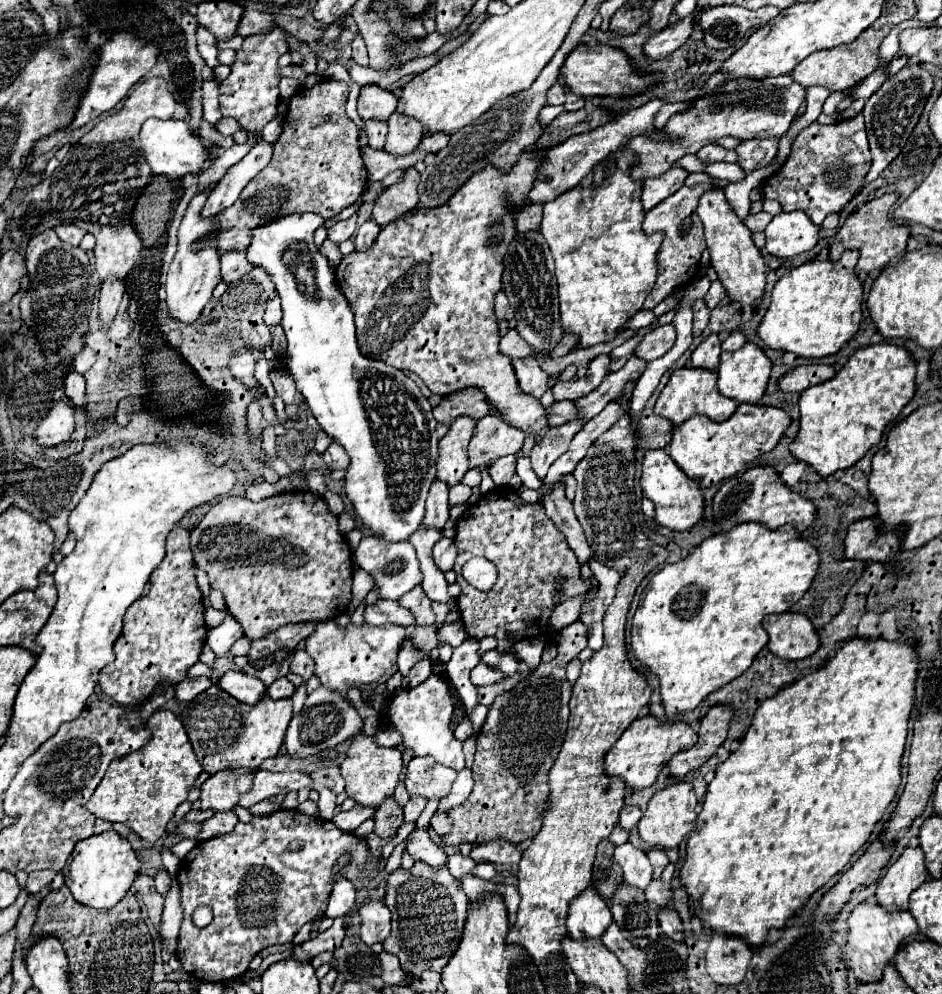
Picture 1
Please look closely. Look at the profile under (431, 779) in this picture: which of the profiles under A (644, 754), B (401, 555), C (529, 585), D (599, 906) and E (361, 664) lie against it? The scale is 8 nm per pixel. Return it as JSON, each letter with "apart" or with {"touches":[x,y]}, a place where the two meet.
{"A":"apart","B":"apart","C":"apart","D":"apart","E":"apart"}

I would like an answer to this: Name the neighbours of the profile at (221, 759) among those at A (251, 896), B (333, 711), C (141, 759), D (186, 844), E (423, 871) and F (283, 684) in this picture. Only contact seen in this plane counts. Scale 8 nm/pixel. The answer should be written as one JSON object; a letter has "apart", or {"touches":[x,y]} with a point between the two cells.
{"A":"apart","B":{"touches":[286,729]},"C":{"touches":[186,731]},"D":"apart","E":"apart","F":{"touches":[277,699]}}

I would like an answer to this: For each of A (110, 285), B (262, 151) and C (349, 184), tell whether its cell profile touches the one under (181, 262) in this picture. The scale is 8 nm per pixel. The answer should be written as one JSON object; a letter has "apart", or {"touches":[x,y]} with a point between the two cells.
{"A":"apart","B":{"touches":[202,208]},"C":{"touches":[214,235]}}

